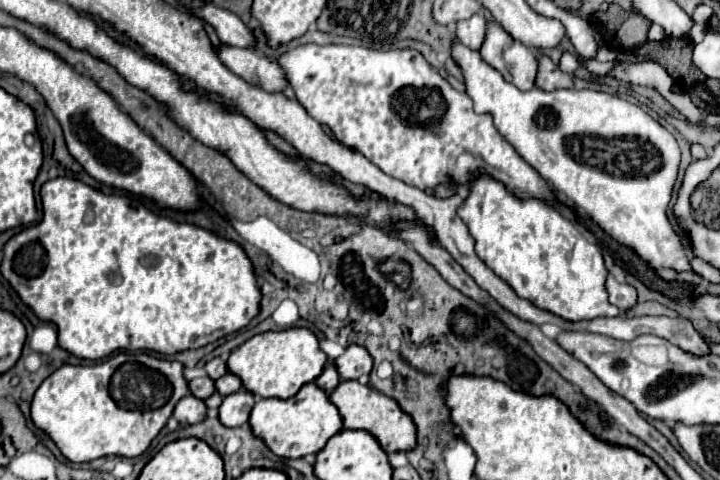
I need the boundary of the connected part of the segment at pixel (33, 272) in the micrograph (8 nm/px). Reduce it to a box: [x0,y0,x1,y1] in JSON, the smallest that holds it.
[1,179,261,361]

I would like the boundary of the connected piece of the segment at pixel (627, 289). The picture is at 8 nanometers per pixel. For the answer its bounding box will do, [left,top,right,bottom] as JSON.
[605,271,637,311]

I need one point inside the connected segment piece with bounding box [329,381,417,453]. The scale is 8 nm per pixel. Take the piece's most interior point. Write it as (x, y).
(362, 407)

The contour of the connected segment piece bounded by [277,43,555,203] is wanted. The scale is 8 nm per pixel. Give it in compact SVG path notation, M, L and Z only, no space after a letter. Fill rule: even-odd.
M309 43L283 53L277 57L277 63L285 71L285 77L295 91L295 99L313 119L327 125L339 143L359 151L381 171L405 181L407 185L423 191L447 181L467 185L467 179L483 167L485 171L491 171L495 179L503 179L511 191L519 191L519 195L535 195L537 199L555 201L555 193L549 189L547 181L505 141L491 123L491 115L477 115L469 95L455 91L437 71L431 69L423 55L413 49L375 51L355 45Z

